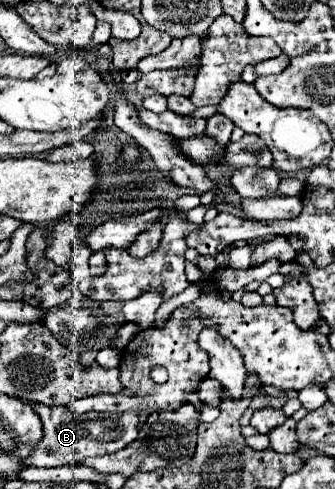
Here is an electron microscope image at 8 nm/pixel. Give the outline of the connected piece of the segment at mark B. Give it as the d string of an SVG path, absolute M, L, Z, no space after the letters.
M33 404L33 410L35 410L35 414L39 414L39 418L43 422L45 436L39 442L37 452L33 452L33 456L25 460L25 464L31 464L31 466L51 468L51 466L65 466L71 462L81 462L89 456L105 456L105 454L117 452L119 448L125 448L131 440L137 438L139 412L75 414L67 406L47 408L47 404Z

